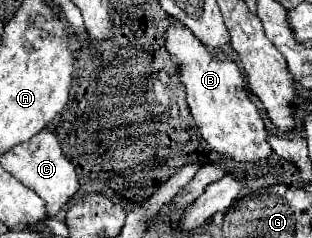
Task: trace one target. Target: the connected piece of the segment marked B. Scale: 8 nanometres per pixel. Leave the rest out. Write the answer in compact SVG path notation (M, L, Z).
M168 17L168 29L164 31L164 47L168 55L176 61L176 69L182 85L186 87L186 101L190 113L210 145L210 149L220 155L230 155L240 163L256 163L270 155L270 145L266 141L266 129L256 105L250 101L246 91L246 81L234 61L216 57L214 49L198 39L184 27L184 23Z

